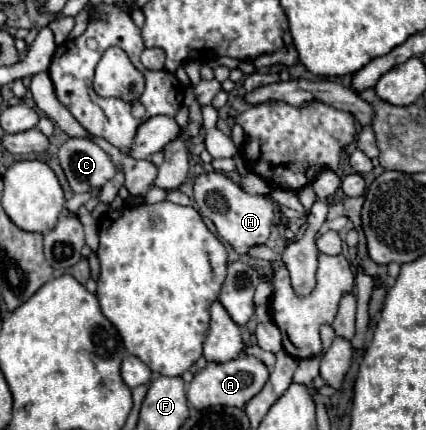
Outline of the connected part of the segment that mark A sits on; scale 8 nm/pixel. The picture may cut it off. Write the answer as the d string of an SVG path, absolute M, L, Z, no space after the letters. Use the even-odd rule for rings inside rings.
M241 354L239 358L235 358L227 364L207 364L205 370L195 374L193 382L189 384L187 398L189 398L189 404L195 410L203 410L203 408L209 408L209 406L243 408L263 388L267 378L269 378L269 370L261 360Z

